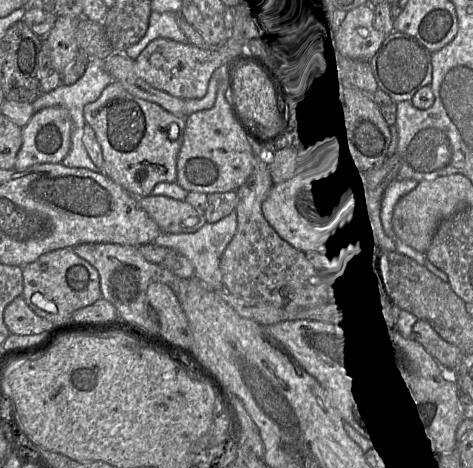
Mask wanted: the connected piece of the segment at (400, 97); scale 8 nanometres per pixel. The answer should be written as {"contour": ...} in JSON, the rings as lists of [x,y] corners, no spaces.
{"contour":[[[397,31],[391,32],[369,61],[378,89],[388,94],[395,104],[411,101],[418,90],[431,84],[431,55],[415,38]]]}

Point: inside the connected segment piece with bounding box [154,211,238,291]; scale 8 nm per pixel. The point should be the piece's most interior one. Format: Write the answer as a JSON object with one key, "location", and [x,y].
{"location":[203,248]}

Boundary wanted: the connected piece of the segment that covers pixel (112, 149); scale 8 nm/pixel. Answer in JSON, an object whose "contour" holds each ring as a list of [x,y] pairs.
{"contour":[[[114,80],[96,101],[85,106],[84,117],[95,130],[102,148],[104,164],[101,171],[133,196],[150,195],[160,182],[176,182],[177,159],[185,139],[187,114],[180,114],[162,103],[145,99],[132,88]]]}

